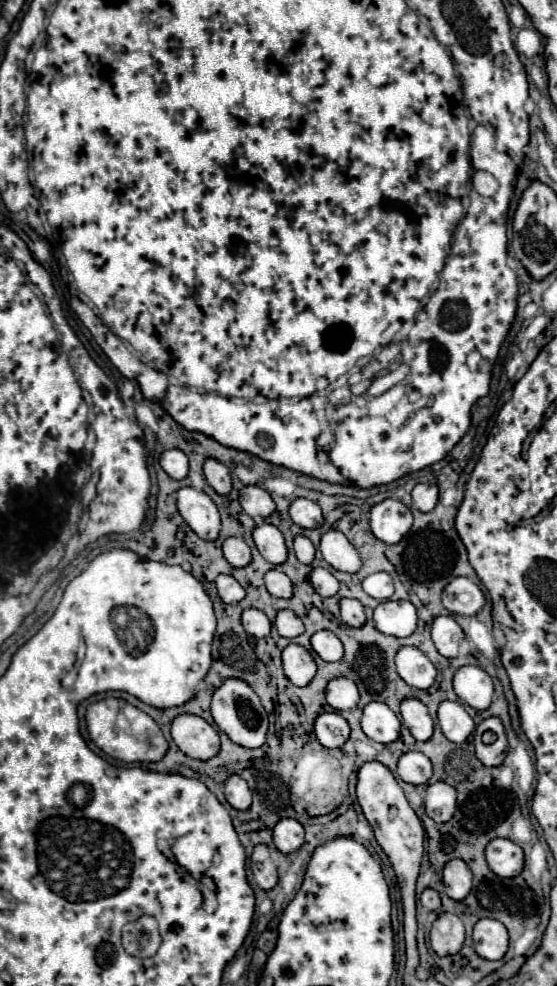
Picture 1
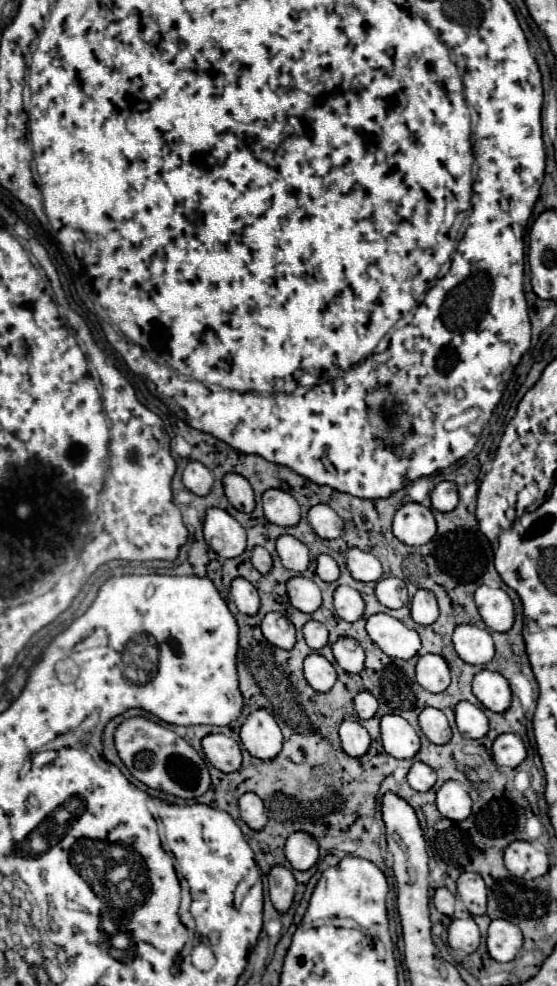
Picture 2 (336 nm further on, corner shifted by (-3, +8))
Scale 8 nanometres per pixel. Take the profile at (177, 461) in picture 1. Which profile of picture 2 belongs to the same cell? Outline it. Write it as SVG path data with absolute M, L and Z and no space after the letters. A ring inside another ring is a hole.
M190 461L182 473L182 483L188 491L192 491L194 495L208 495L212 485L214 485L214 477L210 473L210 469L206 469L202 463L198 461Z

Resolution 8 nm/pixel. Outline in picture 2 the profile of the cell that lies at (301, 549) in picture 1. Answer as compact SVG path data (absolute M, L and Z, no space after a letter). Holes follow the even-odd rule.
M320 555L316 563L318 563L318 565L316 565L316 573L318 573L318 577L320 577L322 581L332 583L332 581L336 581L336 579L340 577L340 569L338 569L338 565L336 565L336 561L334 561L332 557Z

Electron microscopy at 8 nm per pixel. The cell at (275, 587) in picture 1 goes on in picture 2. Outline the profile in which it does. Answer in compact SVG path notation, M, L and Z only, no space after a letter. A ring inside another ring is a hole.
M300 575L288 581L288 597L290 597L292 607L308 615L312 615L322 605L322 595L320 595L318 585Z

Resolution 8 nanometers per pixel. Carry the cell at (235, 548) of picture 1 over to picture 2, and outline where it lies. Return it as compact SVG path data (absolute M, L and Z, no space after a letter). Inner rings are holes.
M254 547L254 551L252 551L252 565L254 565L262 575L266 575L266 573L270 571L270 567L272 567L272 557L270 557L270 553L268 553L264 547Z

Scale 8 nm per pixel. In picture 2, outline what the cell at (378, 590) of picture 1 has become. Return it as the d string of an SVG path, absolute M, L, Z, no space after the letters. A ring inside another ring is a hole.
M390 577L390 579L380 579L376 583L376 597L378 601L388 607L388 609L400 609L408 605L408 591L406 583L402 579Z

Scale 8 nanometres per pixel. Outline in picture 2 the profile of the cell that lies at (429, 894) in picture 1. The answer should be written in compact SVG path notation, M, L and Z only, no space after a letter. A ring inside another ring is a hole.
M446 887L436 889L436 893L434 893L434 907L440 913L444 913L448 917L454 917L454 903L456 903L456 897Z

